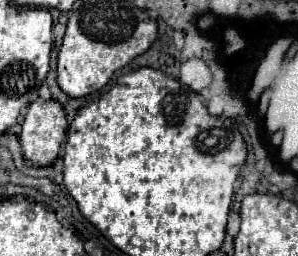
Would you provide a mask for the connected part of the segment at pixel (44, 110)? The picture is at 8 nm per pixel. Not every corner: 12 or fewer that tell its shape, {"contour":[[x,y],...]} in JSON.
{"contour":[[54,98],[28,106],[20,134],[24,158],[54,164],[66,114]]}

